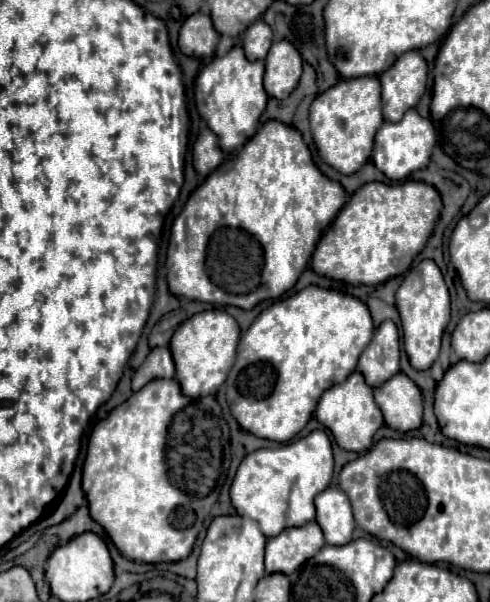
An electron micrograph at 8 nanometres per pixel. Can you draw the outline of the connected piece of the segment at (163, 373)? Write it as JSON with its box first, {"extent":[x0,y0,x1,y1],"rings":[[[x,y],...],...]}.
{"extent":[131,347,175,391],"rings":[[[169,347],[151,349],[145,363],[135,371],[135,375],[131,379],[131,387],[133,387],[133,391],[139,391],[145,383],[149,383],[151,379],[157,379],[157,377],[165,377],[165,379],[175,377],[175,363],[171,359]]]}

